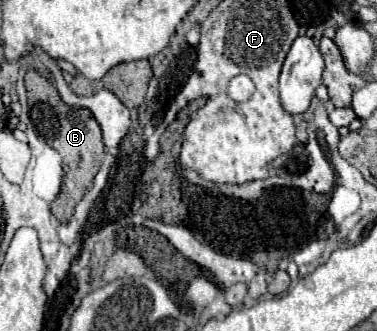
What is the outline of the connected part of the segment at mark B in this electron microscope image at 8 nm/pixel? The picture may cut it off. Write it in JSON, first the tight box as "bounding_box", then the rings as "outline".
{"bounding_box":[26,69,104,223],"outline":[[[30,69],[26,73],[26,89],[28,89],[30,117],[36,125],[36,129],[62,157],[64,181],[62,181],[62,189],[60,189],[58,199],[52,203],[52,213],[58,219],[58,223],[66,223],[72,217],[76,203],[92,187],[92,179],[94,179],[94,175],[98,173],[98,169],[102,165],[104,143],[102,143],[100,125],[88,109],[66,105],[60,99],[56,85],[48,77],[40,75],[36,69]]]}

